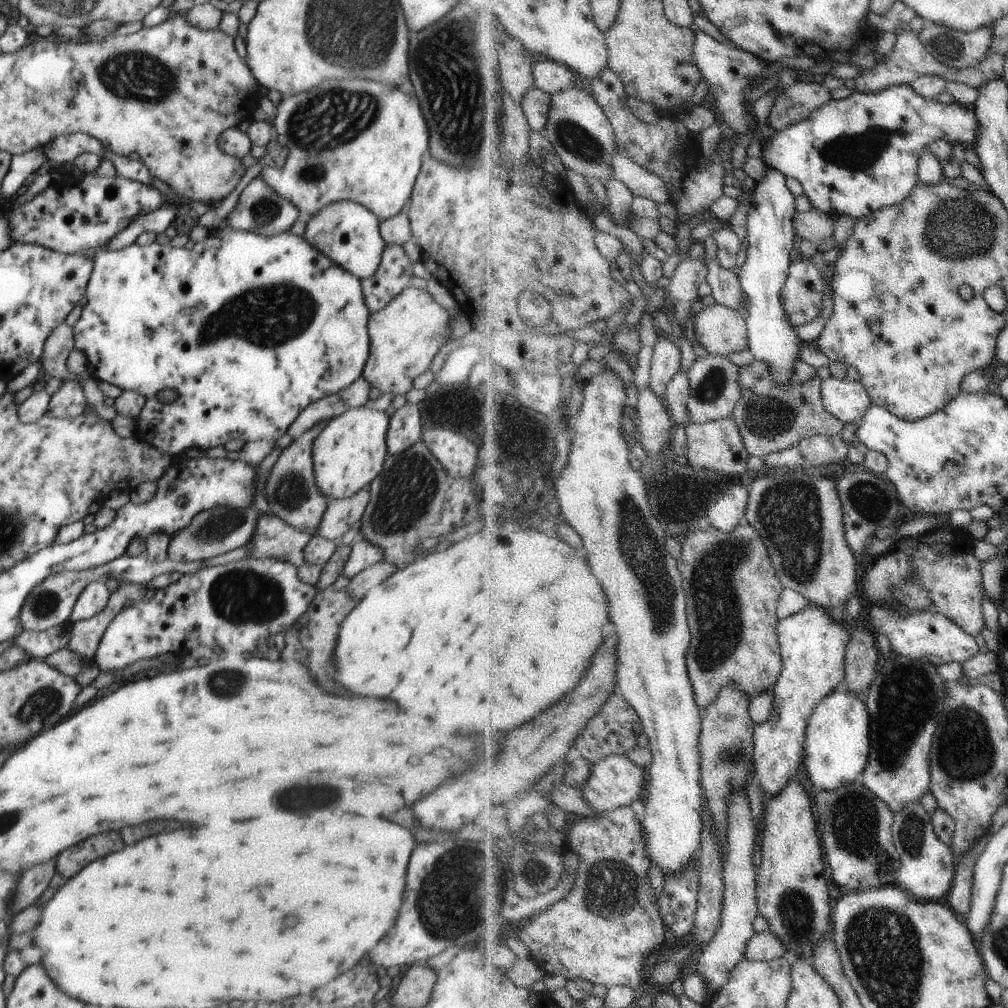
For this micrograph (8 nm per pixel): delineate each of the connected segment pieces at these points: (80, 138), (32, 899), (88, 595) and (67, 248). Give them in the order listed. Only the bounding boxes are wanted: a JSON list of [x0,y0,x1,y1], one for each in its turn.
[[43,133,105,164],[10,860,54,915],[69,582,110,622],[4,175,164,254]]

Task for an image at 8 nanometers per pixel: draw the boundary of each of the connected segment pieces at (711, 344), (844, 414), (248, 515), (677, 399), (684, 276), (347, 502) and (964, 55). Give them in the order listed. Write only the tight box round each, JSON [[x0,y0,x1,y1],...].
[[695,303,751,356],[823,377,873,424],[167,508,261,562],[667,371,692,428],[666,258,710,328],[317,487,370,541],[920,23,992,68]]

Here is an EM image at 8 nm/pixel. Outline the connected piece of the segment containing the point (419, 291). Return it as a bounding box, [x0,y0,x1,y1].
[364,286,453,394]

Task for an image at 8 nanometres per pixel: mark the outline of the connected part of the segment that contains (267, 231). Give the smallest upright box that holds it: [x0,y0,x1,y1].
[226,176,300,236]

